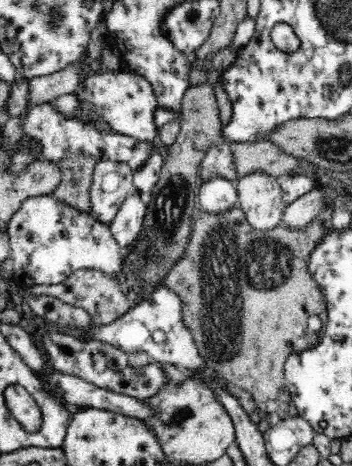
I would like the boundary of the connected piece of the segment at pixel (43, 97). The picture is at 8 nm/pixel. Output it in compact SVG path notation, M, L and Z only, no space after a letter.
M86 52L58 72L28 79L30 98L28 98L26 110L38 104L50 102L63 94L73 94L80 82L79 73L87 65L84 62L85 56Z

